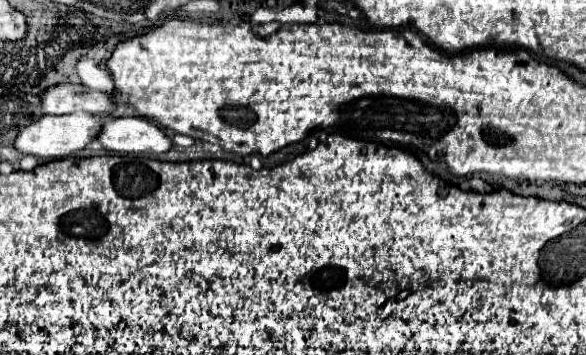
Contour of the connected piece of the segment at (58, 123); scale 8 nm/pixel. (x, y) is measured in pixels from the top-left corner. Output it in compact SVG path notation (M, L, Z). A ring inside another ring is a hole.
M78 111L70 115L44 115L42 119L34 121L32 125L20 131L20 135L16 137L16 149L28 155L42 157L42 159L68 157L86 149L86 145L98 137L98 131L102 131L102 119L98 119L92 113Z

